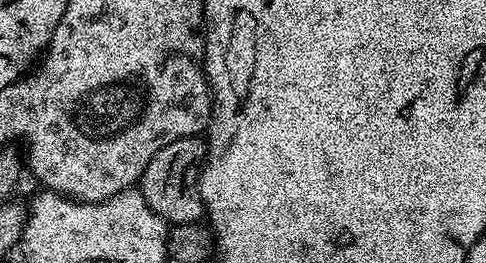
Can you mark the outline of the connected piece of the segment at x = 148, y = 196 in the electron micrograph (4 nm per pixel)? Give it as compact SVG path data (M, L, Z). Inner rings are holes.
M203 136L174 139L174 143L166 143L140 176L138 192L144 202L173 225L195 225L205 216L204 201L200 197L200 170L206 156L206 141Z

